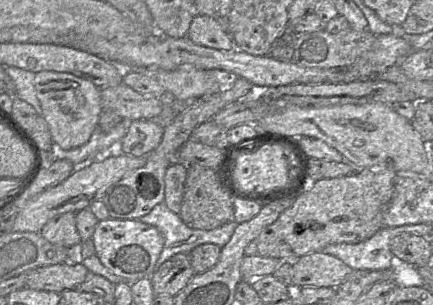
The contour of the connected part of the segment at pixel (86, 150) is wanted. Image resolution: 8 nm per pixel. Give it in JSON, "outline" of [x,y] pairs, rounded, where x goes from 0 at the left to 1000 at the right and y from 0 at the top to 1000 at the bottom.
{"outline":[[[282,397],[268,410],[254,433],[238,433],[226,420],[212,436],[208,456],[171,489],[143,492],[122,475],[122,521],[157,521],[176,548],[194,541],[212,525],[224,525],[240,498],[266,466],[279,462],[296,423],[296,400]]]}

